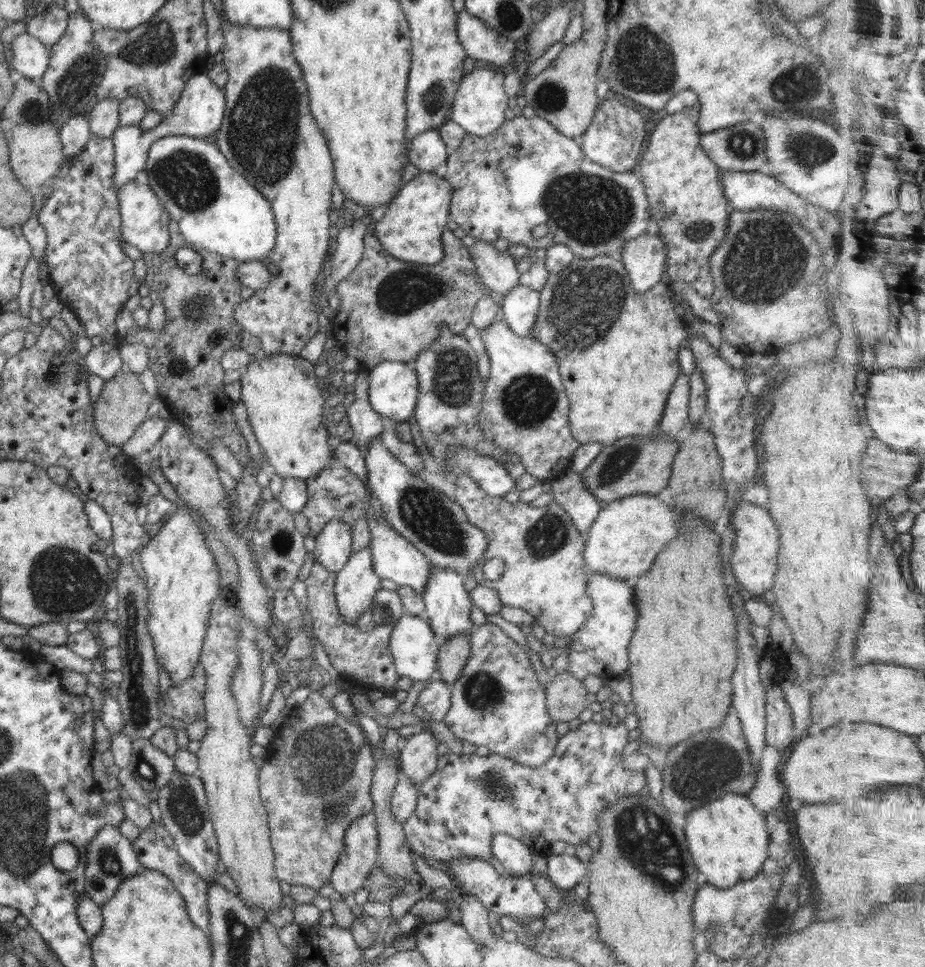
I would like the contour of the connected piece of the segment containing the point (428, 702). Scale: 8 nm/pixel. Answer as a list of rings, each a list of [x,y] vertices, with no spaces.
[[[439,678],[426,681],[417,703],[429,714],[430,719],[442,722],[451,705],[450,686]]]

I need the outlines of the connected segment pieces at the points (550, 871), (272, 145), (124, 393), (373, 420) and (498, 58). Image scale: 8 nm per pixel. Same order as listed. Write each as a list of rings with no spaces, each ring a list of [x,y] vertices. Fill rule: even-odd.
[[[546,852],[546,857],[546,875],[563,892],[585,882],[588,867],[585,867],[576,855],[571,856],[569,852],[558,855]]]
[[[231,22],[221,24],[224,30],[223,66],[228,72],[228,81],[223,88],[226,110],[216,134],[216,146],[224,158],[228,158],[230,166],[238,174],[244,174],[244,178],[248,178],[248,182],[252,182],[271,202],[277,222],[276,244],[264,262],[278,266],[279,272],[264,290],[255,291],[248,300],[242,299],[234,311],[234,319],[242,329],[261,341],[266,356],[299,355],[319,332],[320,307],[315,301],[313,286],[330,242],[328,229],[331,222],[328,216],[332,206],[331,190],[335,183],[332,155],[312,116],[306,81],[294,58],[289,31],[276,27],[240,26]]]
[[[128,368],[120,370],[110,381],[106,381],[94,408],[95,429],[102,439],[110,445],[122,447],[134,434],[140,423],[146,420],[146,412],[150,406],[151,395],[144,391],[142,382],[136,379],[136,373]]]
[[[358,374],[351,390],[354,401],[346,407],[346,416],[354,433],[353,442],[363,451],[370,446],[372,438],[380,438],[386,427],[384,419],[369,403],[368,389],[366,374]]]
[[[466,10],[457,14],[456,30],[467,56],[476,60],[477,64],[485,65],[490,62],[504,66],[514,56],[516,41],[498,34]]]

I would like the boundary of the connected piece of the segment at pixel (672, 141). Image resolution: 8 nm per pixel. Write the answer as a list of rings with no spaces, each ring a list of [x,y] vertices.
[[[700,104],[684,110],[682,114],[667,114],[650,132],[645,150],[639,156],[637,165],[630,170],[645,185],[648,201],[648,212],[653,220],[653,231],[658,234],[666,247],[666,281],[672,285],[685,282],[698,292],[709,298],[714,292],[712,275],[709,273],[709,260],[727,235],[727,222],[731,213],[731,205],[725,197],[719,166],[712,162],[700,144],[700,132],[697,126]]]

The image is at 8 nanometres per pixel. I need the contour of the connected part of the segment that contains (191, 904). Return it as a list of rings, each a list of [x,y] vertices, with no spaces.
[[[153,821],[150,824],[150,828],[148,830],[141,830],[138,838],[133,840],[131,844],[143,868],[157,870],[175,884],[176,890],[185,900],[187,913],[192,923],[207,933],[210,930],[210,914],[207,907],[209,883],[203,878],[200,878],[199,874],[196,874],[192,867],[178,855],[176,843],[173,841],[172,835],[165,830],[165,827],[161,823],[155,823]]]

